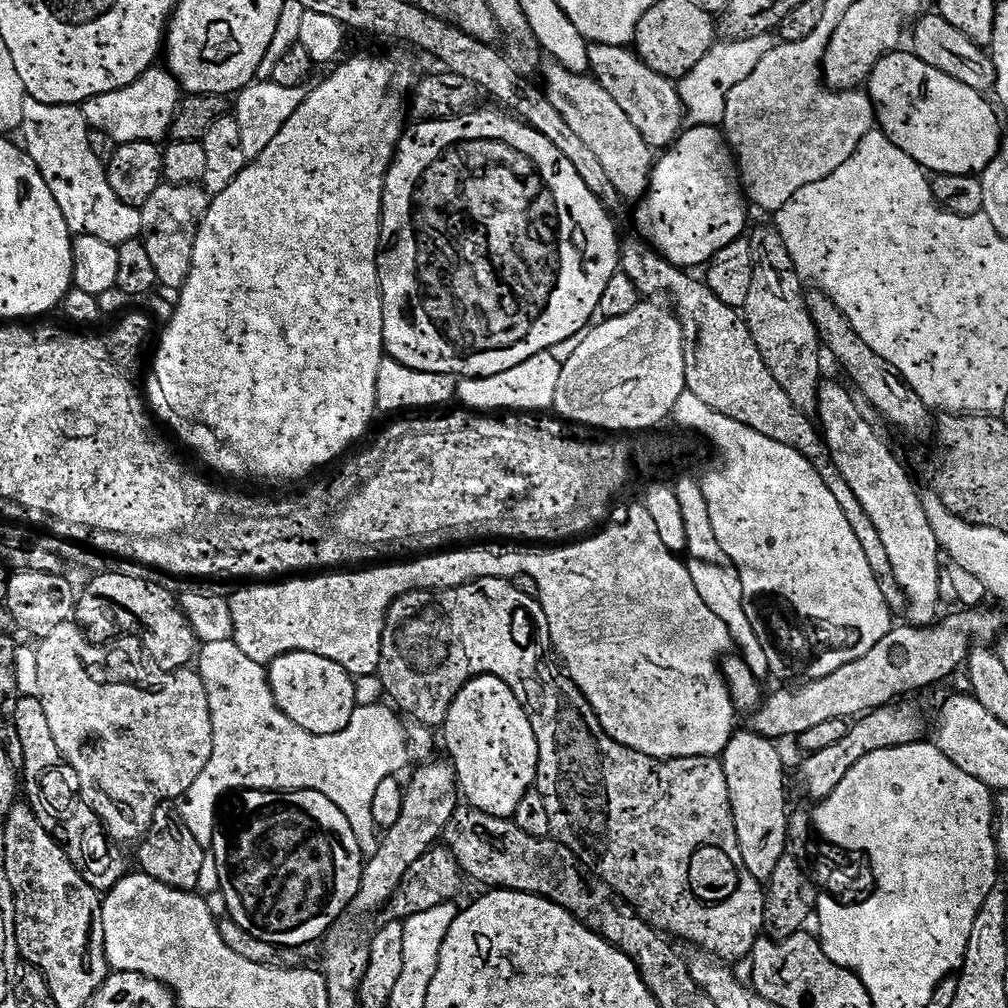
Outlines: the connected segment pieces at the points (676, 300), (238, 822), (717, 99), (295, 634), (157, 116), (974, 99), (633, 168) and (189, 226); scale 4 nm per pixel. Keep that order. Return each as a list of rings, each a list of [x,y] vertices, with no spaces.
[[[632,240],[628,244],[627,241],[620,249],[619,271],[634,282],[641,297],[652,298],[655,292],[668,292],[672,299],[670,304],[680,320],[684,335],[685,389],[698,394],[710,410],[726,414],[726,418],[734,418],[734,422],[742,422],[742,426],[750,426],[750,430],[758,430],[758,434],[766,434],[766,438],[774,438],[774,442],[782,442],[782,446],[798,450],[798,454],[805,456],[816,467],[822,482],[826,482],[826,490],[830,490],[838,506],[842,506],[842,514],[846,514],[850,530],[854,530],[854,535],[858,537],[862,554],[866,554],[870,571],[874,573],[874,582],[878,582],[878,590],[882,590],[888,609],[893,614],[907,613],[908,599],[902,586],[898,586],[892,576],[886,545],[882,543],[874,522],[870,522],[870,514],[862,510],[862,502],[858,502],[854,490],[850,490],[850,482],[842,478],[842,470],[838,470],[832,461],[832,452],[817,421],[809,413],[798,410],[798,406],[790,402],[786,390],[778,386],[774,374],[770,374],[770,366],[766,366],[762,354],[758,354],[758,346],[754,346],[754,338],[743,315],[719,300],[718,294],[714,294],[703,279],[695,280],[692,277],[695,275],[671,264],[651,243]]]
[[[244,790],[236,801],[219,813],[210,849],[218,862],[220,893],[226,898],[228,916],[242,930],[250,930],[262,942],[303,949],[323,937],[340,919],[358,894],[366,853],[358,846],[346,814],[326,798],[310,790],[301,792],[258,792]]]
[[[771,35],[755,36],[749,40],[724,40],[713,44],[712,49],[678,81],[680,98],[684,103],[684,114],[689,125],[710,124],[713,126],[723,125],[726,118],[726,98],[738,82],[750,78],[758,62],[766,58],[766,54],[774,47],[774,40]]]
[[[636,502],[636,505],[628,512],[628,521],[620,524],[617,528],[608,528],[605,532],[600,532],[597,536],[592,536],[589,540],[584,540],[581,544],[568,544],[565,548],[550,548],[554,546],[526,546],[530,548],[460,548],[457,552],[440,552],[437,556],[424,556],[421,560],[412,560],[409,564],[388,564],[385,568],[368,568],[365,572],[344,572],[348,570],[336,570],[331,574],[316,574],[313,580],[298,580],[302,578],[288,578],[283,582],[256,582],[253,588],[240,588],[233,596],[230,596],[228,605],[234,618],[232,627],[232,639],[235,640],[238,650],[242,654],[247,654],[254,658],[254,662],[265,666],[272,663],[274,658],[278,658],[287,652],[309,652],[318,654],[322,658],[330,658],[330,662],[338,662],[352,675],[375,676],[380,671],[380,655],[382,654],[382,634],[384,633],[384,619],[388,613],[390,605],[399,596],[406,592],[419,590],[435,590],[437,588],[457,588],[463,584],[469,584],[482,578],[498,578],[499,580],[511,580],[518,574],[530,574],[530,578],[538,582],[539,602],[542,610],[546,614],[546,622],[550,630],[552,639],[553,653],[558,657],[563,671],[582,690],[586,702],[594,710],[602,730],[614,738],[622,746],[634,750],[643,756],[649,756],[655,760],[673,760],[674,758],[694,758],[695,756],[714,756],[723,757],[726,746],[730,742],[732,733],[737,731],[738,713],[732,704],[730,690],[724,681],[722,671],[722,661],[725,656],[733,651],[734,645],[730,630],[726,630],[726,622],[702,602],[702,594],[698,594],[698,586],[694,586],[694,578],[690,578],[690,570],[687,563],[677,553],[666,550],[662,538],[658,535],[657,528],[654,527],[654,518],[644,508],[643,503]]]
[[[153,66],[130,86],[85,100],[82,111],[89,129],[105,131],[116,140],[117,145],[136,143],[139,140],[160,142],[163,136],[169,135],[176,112],[180,109],[181,99],[180,83],[167,67]]]
[[[897,50],[882,58],[882,62],[874,66],[872,77],[866,85],[866,91],[872,97],[872,105],[876,108],[879,131],[884,132],[886,138],[898,146],[898,150],[906,150],[906,154],[910,154],[910,158],[914,158],[914,162],[921,164],[929,173],[975,176],[984,172],[986,166],[994,162],[1002,139],[1001,117],[993,101],[985,93],[970,90],[970,86],[962,86],[958,78],[950,78],[950,74],[934,70],[934,66],[926,66],[926,62],[922,62],[915,51],[904,51]]]
[[[548,62],[545,66],[542,87],[548,101],[554,106],[554,110],[558,110],[562,118],[566,118],[566,123],[578,133],[578,138],[582,138],[582,143],[595,154],[601,166],[606,169],[610,182],[614,182],[614,190],[618,190],[618,194],[625,201],[636,199],[639,201],[647,193],[648,183],[652,180],[654,150],[639,134],[637,126],[630,122],[629,115],[618,106],[617,102],[614,102],[610,94],[591,75],[572,72],[566,66],[555,62]]]
[[[162,182],[140,209],[143,245],[153,263],[157,283],[173,292],[184,287],[189,276],[193,260],[193,242],[196,229],[203,220],[205,211],[211,203],[211,197],[197,184],[170,184]]]

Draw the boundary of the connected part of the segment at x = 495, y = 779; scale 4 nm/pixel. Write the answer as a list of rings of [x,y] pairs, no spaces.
[[[476,676],[466,686],[462,686],[462,690],[454,698],[454,702],[448,711],[448,717],[445,718],[442,725],[442,744],[443,747],[444,744],[448,747],[448,753],[446,753],[447,759],[456,767],[456,780],[460,783],[461,797],[463,797],[471,807],[482,810],[482,814],[490,814],[494,818],[515,817],[516,811],[518,810],[518,802],[522,802],[522,798],[526,798],[526,794],[533,791],[536,783],[536,771],[538,770],[538,742],[534,738],[534,726],[530,726],[528,711],[520,705],[518,698],[514,694],[514,690],[510,690],[510,686],[506,682],[502,682],[502,678]]]

